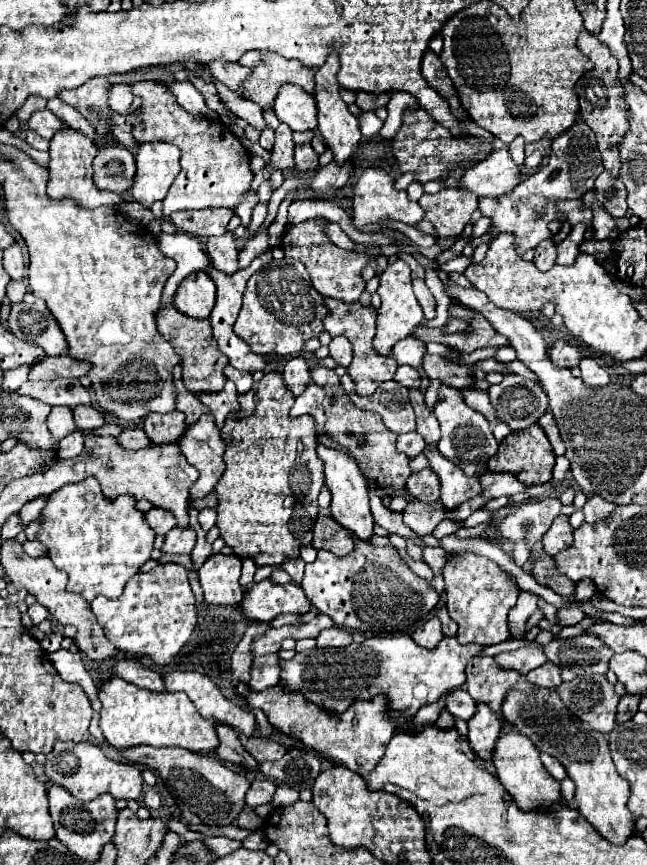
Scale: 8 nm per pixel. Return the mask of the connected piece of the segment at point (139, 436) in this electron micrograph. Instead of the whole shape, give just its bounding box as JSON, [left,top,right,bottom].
[117,427,151,449]

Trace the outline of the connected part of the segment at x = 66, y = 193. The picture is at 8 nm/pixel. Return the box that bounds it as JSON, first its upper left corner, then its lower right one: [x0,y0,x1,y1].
[47,129,123,209]

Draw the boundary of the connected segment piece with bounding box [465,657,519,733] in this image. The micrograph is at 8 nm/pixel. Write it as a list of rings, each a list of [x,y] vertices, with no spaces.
[[[473,657],[467,665],[467,691],[475,701],[487,703],[489,709],[501,717],[503,727],[501,733],[511,727],[505,723],[501,715],[501,703],[513,685],[519,680],[519,672],[499,669],[493,657]]]

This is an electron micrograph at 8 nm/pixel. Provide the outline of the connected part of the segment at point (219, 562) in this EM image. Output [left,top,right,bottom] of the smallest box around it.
[199,555,243,605]

